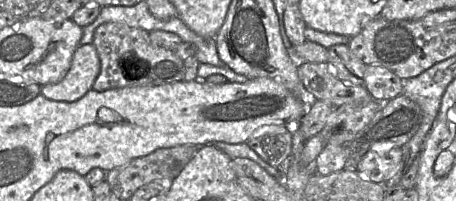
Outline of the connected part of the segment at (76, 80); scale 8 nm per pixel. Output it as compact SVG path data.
M79 45L65 77L57 83L42 86L40 94L50 100L75 102L93 89L100 68L100 59L95 46Z

